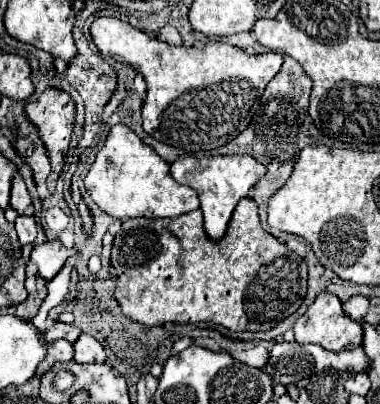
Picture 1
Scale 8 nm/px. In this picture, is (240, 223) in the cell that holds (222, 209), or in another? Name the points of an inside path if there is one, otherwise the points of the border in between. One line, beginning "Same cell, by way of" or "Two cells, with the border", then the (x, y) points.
Two cells, with the border (200, 209), (206, 235), (210, 236), (211, 240), (221, 240), (227, 231), (239, 200), (251, 196)

